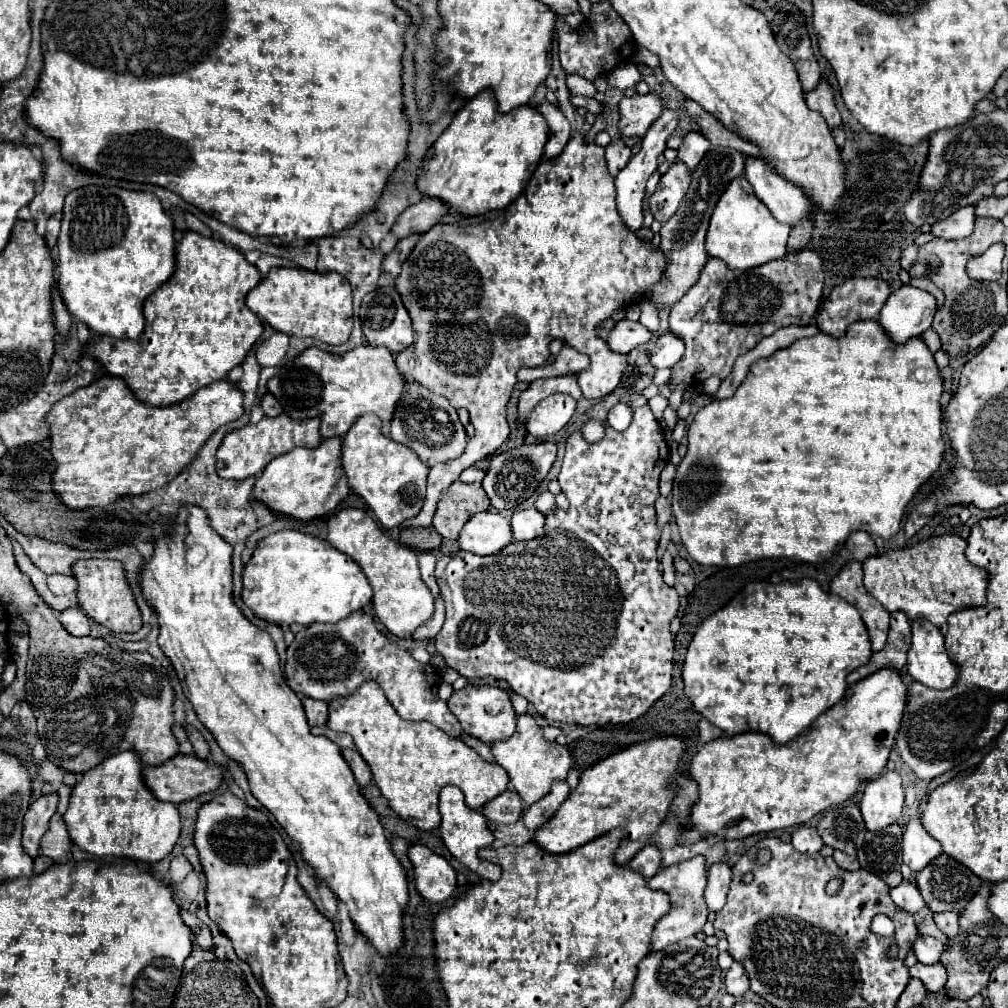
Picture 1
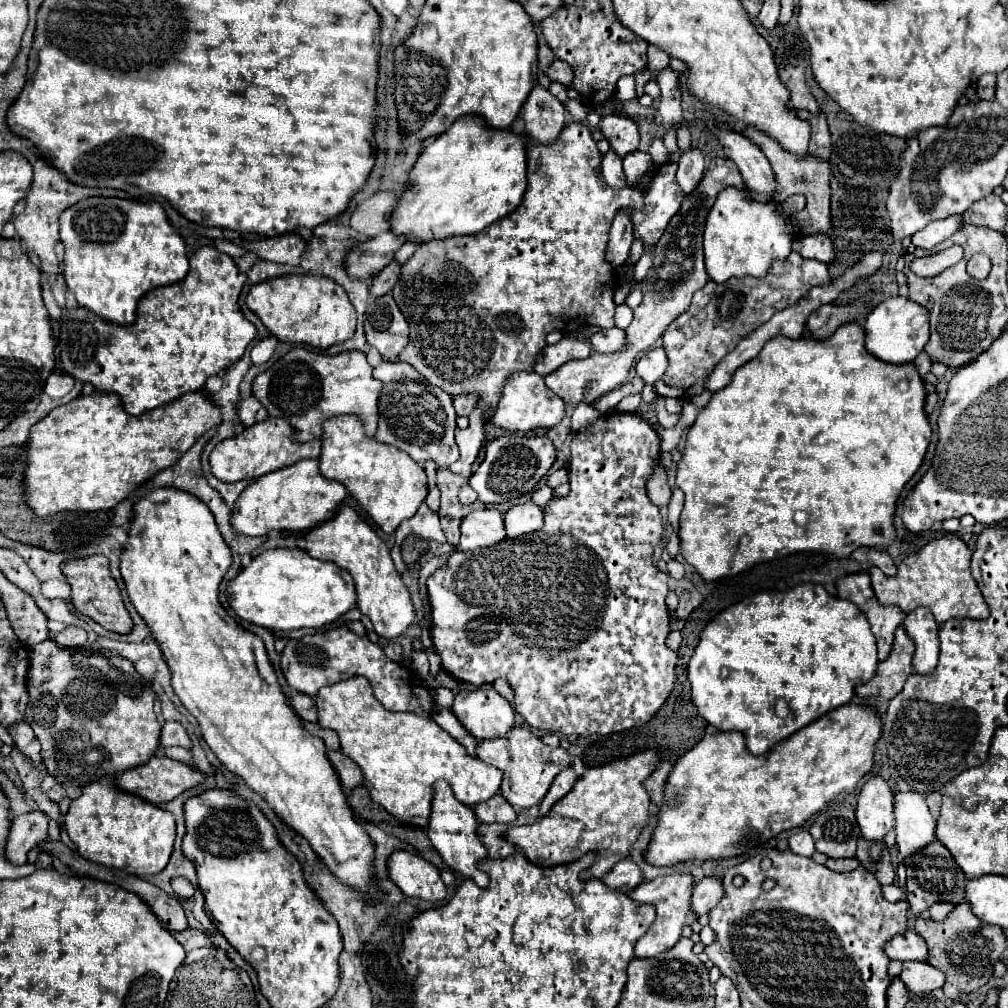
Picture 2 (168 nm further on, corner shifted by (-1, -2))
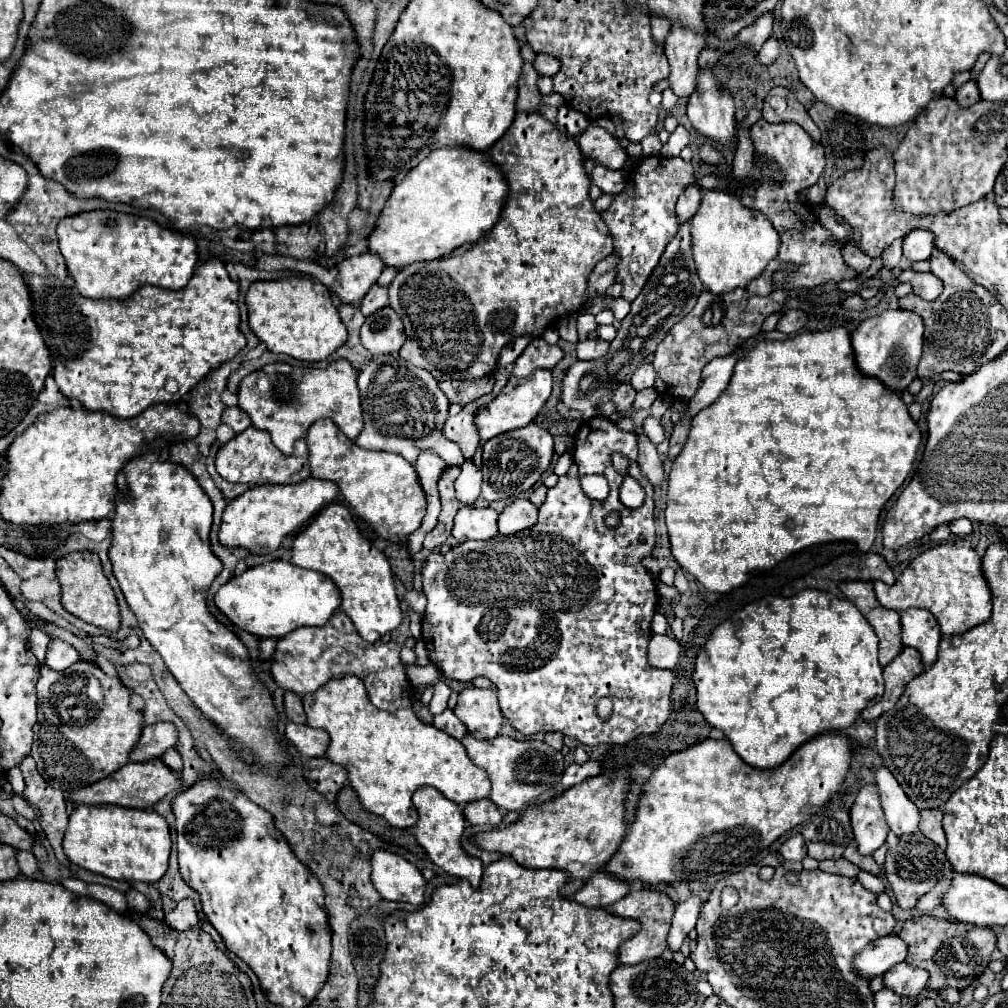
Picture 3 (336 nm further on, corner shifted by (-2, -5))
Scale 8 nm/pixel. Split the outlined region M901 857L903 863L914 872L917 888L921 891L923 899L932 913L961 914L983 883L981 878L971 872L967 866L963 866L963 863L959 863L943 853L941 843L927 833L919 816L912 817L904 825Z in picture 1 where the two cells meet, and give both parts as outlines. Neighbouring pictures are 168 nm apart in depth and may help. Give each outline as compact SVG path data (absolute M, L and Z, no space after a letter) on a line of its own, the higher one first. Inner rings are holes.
M919 816L912 817L904 825L901 857L914 873L923 870L942 853L941 843L927 833Z
M945 853L935 858L928 866L924 866L920 872L914 873L914 880L932 913L954 912L955 915L961 914L967 908L983 883L967 866L963 866L963 863L957 862Z

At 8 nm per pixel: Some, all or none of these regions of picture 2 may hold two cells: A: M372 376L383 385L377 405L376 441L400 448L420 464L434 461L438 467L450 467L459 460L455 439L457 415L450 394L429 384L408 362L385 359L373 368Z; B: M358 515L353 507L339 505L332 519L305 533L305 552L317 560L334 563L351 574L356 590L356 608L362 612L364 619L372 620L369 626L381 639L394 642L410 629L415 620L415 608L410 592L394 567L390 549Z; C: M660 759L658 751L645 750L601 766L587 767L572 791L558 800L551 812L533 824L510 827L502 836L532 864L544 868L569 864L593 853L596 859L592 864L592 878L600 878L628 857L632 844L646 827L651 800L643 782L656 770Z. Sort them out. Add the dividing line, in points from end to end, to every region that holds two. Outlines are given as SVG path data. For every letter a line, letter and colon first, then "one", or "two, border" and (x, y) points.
A: one
B: one
C: one

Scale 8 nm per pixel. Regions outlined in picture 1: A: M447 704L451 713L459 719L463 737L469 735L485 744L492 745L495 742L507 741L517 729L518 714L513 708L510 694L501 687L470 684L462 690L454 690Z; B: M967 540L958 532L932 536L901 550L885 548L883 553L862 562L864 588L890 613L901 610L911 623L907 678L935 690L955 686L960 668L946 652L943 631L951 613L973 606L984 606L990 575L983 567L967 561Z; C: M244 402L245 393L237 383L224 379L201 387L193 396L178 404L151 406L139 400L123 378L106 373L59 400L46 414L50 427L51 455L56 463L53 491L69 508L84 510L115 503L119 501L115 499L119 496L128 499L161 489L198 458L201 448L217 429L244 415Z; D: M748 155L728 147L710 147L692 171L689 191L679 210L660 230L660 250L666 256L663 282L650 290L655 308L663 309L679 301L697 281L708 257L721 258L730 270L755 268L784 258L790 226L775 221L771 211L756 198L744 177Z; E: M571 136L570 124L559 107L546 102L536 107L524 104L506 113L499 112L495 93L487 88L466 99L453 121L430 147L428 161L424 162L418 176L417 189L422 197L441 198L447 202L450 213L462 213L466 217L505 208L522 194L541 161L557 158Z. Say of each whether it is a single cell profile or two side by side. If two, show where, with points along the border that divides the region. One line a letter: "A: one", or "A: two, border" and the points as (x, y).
A: one
B: two, border (911, 623), (916, 618), (926, 619), (942, 632)
C: one
D: two, border (743, 175), (735, 177), (715, 202), (705, 234), (704, 247), (708, 256)
E: two, border (536, 107), (548, 126), (547, 139), (542, 152), (544, 158)

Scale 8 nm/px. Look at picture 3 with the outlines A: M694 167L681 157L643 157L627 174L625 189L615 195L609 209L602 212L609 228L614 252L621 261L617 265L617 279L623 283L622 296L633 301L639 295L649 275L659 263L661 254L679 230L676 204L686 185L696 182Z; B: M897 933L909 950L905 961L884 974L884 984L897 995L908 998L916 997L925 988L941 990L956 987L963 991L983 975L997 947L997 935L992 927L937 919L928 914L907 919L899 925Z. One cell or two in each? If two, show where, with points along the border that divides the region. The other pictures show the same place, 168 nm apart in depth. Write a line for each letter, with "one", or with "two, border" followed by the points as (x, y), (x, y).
A: one
B: two, border (905, 962), (923, 968), (928, 973), (928, 987)

